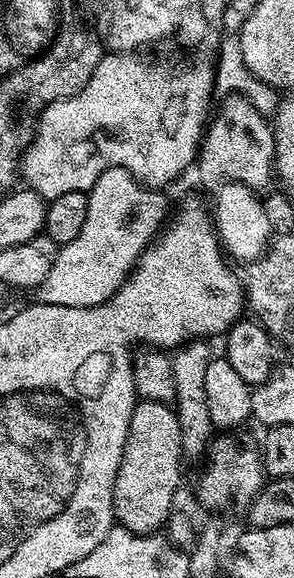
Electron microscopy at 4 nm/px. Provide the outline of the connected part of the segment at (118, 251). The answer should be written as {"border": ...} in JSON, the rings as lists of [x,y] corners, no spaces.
{"border":[[[108,168],[88,190],[87,218],[78,238],[60,246],[53,266],[42,283],[34,288],[34,300],[41,305],[85,307],[101,305],[122,285],[163,227],[169,213],[165,193],[148,189],[125,168]]]}

